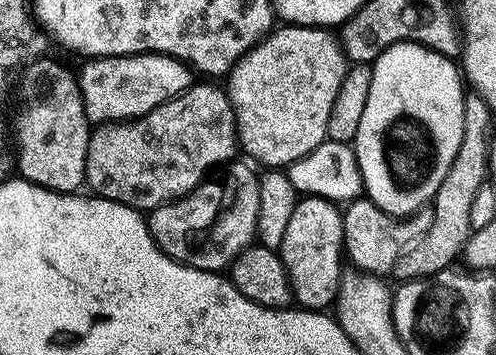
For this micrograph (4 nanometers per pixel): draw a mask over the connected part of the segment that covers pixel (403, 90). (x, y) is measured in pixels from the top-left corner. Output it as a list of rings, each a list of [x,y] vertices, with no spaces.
[[[419,43],[393,45],[373,64],[370,71],[371,84],[367,87],[367,104],[364,105],[363,112],[359,115],[359,128],[356,129],[355,140],[353,140],[357,165],[361,169],[363,178],[363,190],[366,198],[376,203],[386,215],[391,215],[395,219],[409,219],[413,215],[426,212],[434,204],[439,192],[443,190],[445,177],[449,177],[449,173],[453,169],[453,161],[457,161],[457,153],[461,153],[461,141],[465,141],[465,109],[468,96],[468,92],[463,91],[465,76],[456,60],[448,59],[447,56],[431,51]]]

